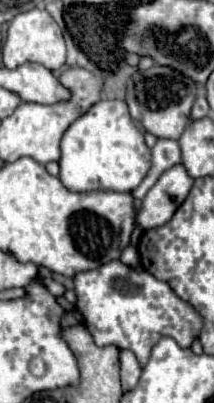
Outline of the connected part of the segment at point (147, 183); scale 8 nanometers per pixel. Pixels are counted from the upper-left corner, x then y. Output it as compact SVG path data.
M158 139L158 143L152 147L152 167L148 171L148 175L144 177L144 181L140 183L138 189L134 189L134 197L142 199L146 195L146 191L158 181L158 177L170 169L172 165L180 163L180 147L176 141L172 139Z

